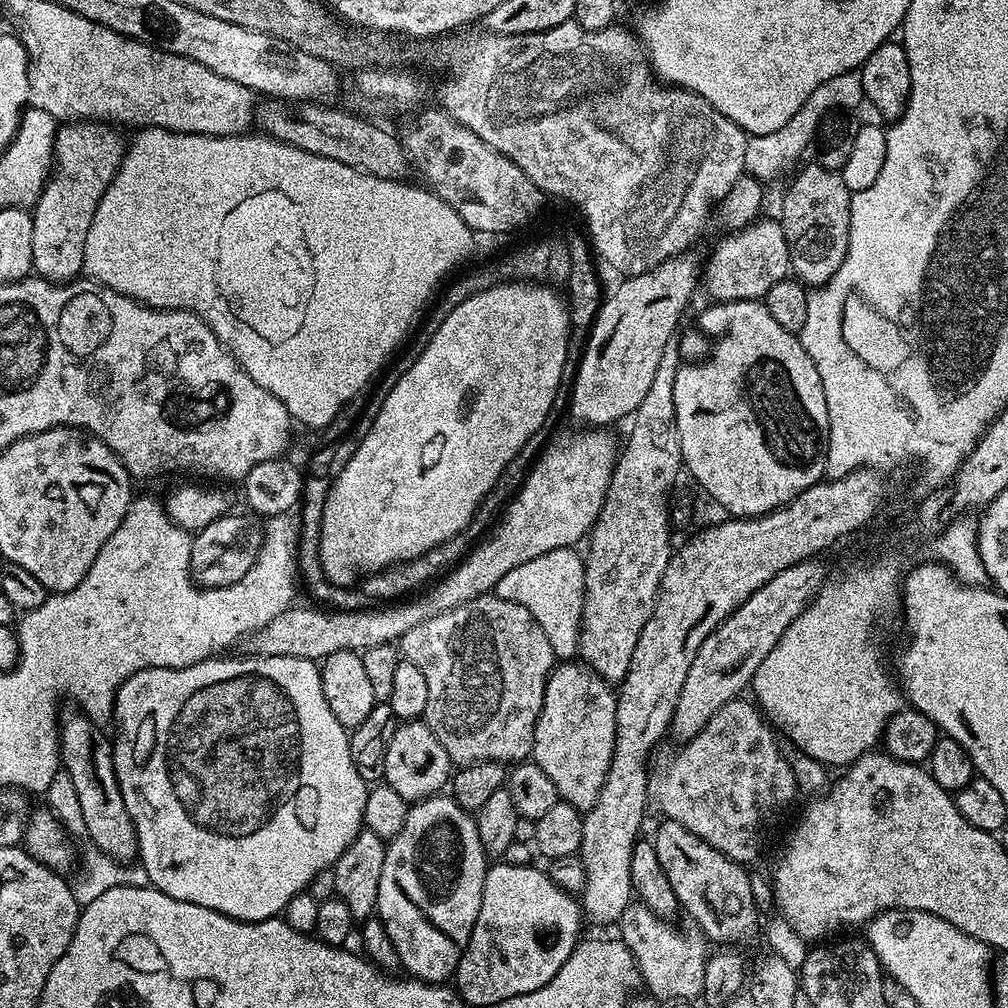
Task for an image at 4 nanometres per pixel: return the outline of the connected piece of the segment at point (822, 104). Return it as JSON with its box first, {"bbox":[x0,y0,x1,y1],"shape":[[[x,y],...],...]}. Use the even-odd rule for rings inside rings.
{"bbox":[744,71,865,182],"shape":[[[859,71],[844,72],[840,76],[830,78],[821,86],[811,92],[806,102],[798,108],[790,121],[786,122],[779,130],[771,131],[766,135],[751,135],[746,146],[746,158],[744,159],[745,173],[754,176],[762,182],[769,182],[778,177],[786,164],[794,161],[807,147],[815,141],[816,132],[821,121],[832,111],[848,112],[850,108],[863,105],[865,96]]]}

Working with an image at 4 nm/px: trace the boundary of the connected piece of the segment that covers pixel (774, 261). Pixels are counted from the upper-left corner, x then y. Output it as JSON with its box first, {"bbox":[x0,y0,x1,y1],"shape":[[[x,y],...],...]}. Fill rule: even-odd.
{"bbox":[702,219,789,302],"shape":[[[757,219],[756,223],[749,224],[739,229],[738,234],[732,234],[729,240],[720,244],[720,249],[713,254],[702,268],[702,284],[708,287],[711,299],[716,302],[726,300],[760,300],[774,286],[774,282],[785,279],[789,275],[788,247],[786,246],[786,234],[782,226],[775,219]]]}

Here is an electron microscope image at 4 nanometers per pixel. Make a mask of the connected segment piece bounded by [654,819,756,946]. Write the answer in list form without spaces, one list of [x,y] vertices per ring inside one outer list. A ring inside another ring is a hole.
[[[661,819],[656,828],[654,843],[658,862],[674,886],[681,909],[696,919],[699,931],[709,941],[720,946],[736,946],[743,936],[752,936],[756,932],[756,896],[752,893],[752,880],[745,865],[726,858],[714,846],[702,842],[698,834],[690,834],[686,826],[673,820]]]

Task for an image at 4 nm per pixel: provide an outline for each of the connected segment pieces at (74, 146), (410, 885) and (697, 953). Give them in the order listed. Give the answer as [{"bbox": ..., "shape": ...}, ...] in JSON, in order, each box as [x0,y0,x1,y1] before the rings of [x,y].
[{"bbox":[32,121,126,284],"shape":[[[77,121],[65,123],[56,131],[54,167],[32,208],[33,243],[36,249],[34,268],[41,279],[53,284],[71,283],[83,271],[86,237],[89,234],[90,223],[93,222],[94,211],[97,210],[102,194],[109,188],[124,160],[126,142],[115,130],[118,131],[101,121]]]},{"bbox":[374,794,489,984],"shape":[[[437,794],[428,796],[425,800],[413,803],[409,807],[402,830],[393,840],[387,841],[385,862],[382,865],[381,880],[378,882],[377,902],[374,911],[382,922],[382,926],[386,926],[386,934],[390,934],[390,942],[400,959],[400,968],[403,971],[408,971],[405,973],[409,977],[424,980],[428,984],[443,984],[455,977],[456,967],[470,942],[470,934],[474,930],[474,922],[478,918],[478,910],[482,906],[482,886],[489,867],[489,857],[486,855],[482,842],[478,838],[478,826],[476,825],[475,815],[466,811],[457,800],[452,799],[451,795]]]},{"bbox":[618,902,710,1002],"shape":[[[633,902],[619,918],[618,936],[638,966],[643,987],[653,997],[665,1002],[703,997],[703,983],[710,955],[709,941],[699,931],[679,932],[674,925],[654,914],[642,903]]]}]

